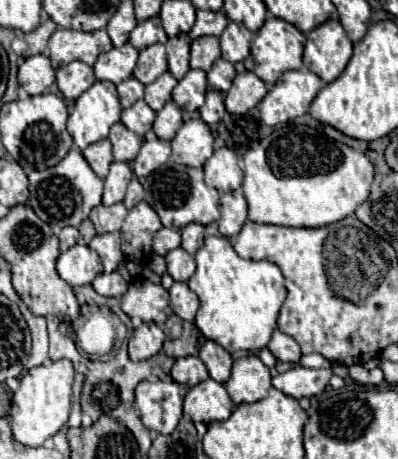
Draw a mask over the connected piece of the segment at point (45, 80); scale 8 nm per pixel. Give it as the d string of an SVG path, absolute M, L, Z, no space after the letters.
M44 54L28 56L18 68L18 82L28 94L42 94L56 80L56 74L50 66L50 58Z

